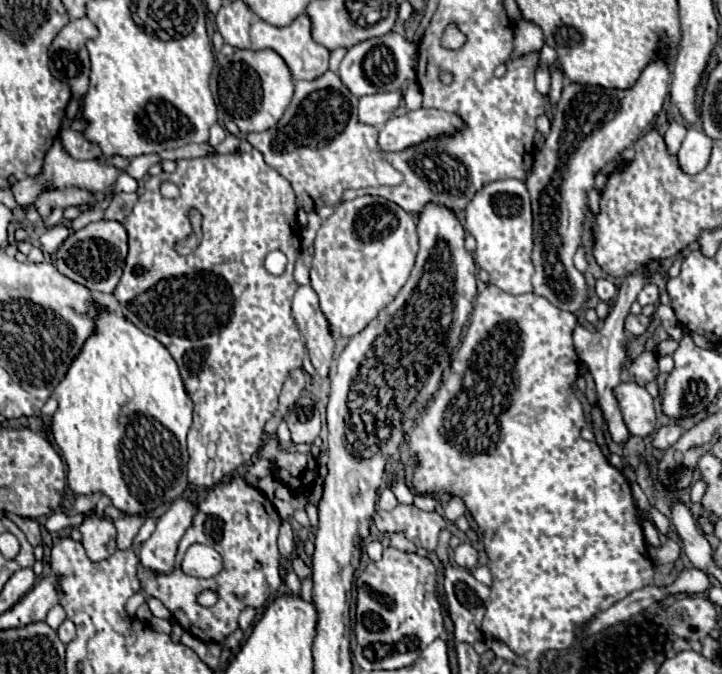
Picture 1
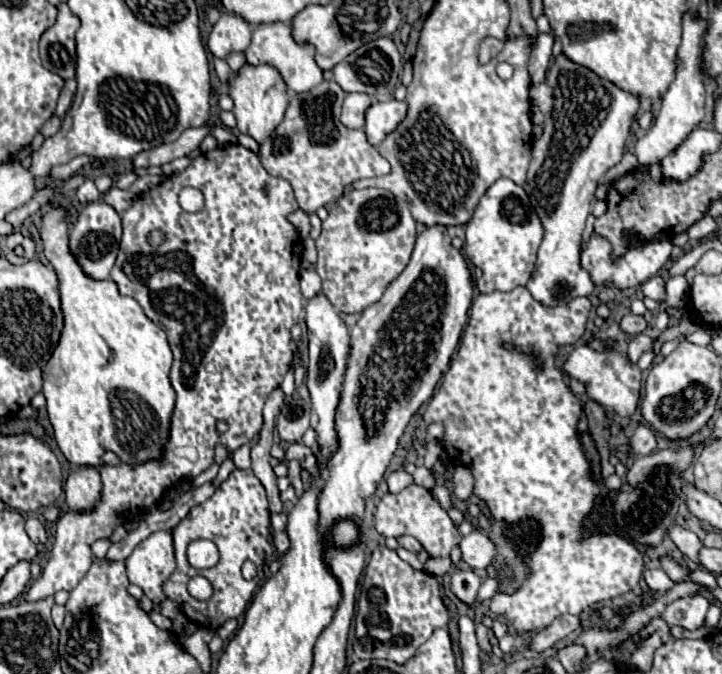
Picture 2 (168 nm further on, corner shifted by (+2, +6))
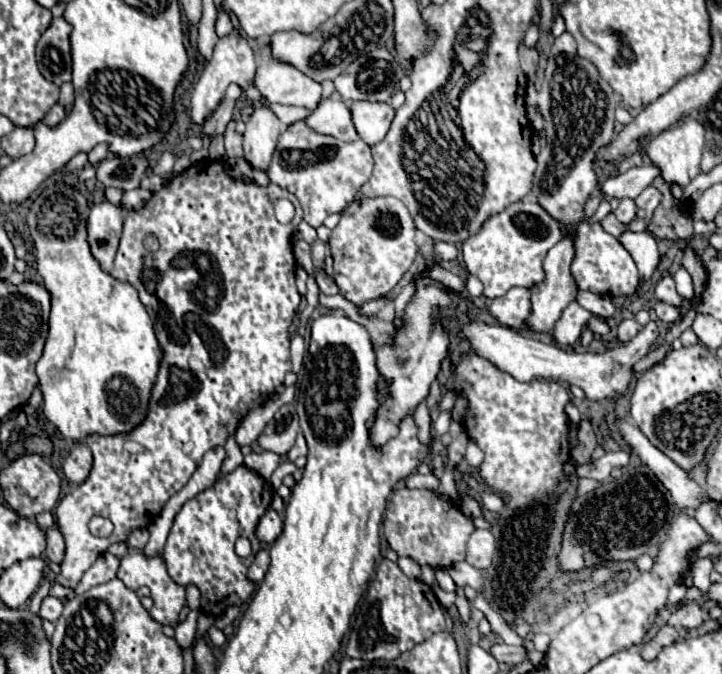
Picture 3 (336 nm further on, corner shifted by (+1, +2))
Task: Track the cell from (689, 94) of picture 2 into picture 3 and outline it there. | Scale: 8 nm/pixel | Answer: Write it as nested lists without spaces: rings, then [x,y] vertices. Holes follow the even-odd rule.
[[[693,114],[685,116],[677,126],[657,134],[645,148],[651,162],[663,168],[663,178],[667,182],[683,184],[683,188],[699,174],[699,162],[701,162],[703,150],[705,150],[705,128]]]

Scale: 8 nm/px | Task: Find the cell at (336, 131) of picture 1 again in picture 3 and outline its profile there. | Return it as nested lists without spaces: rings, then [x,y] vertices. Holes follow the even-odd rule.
[[[303,120],[285,128],[267,168],[271,182],[287,188],[299,198],[305,212],[305,222],[309,222],[313,228],[321,226],[329,214],[343,212],[345,206],[355,198],[361,184],[371,176],[371,172],[373,156],[363,140],[343,142],[333,136],[319,134],[311,130]]]

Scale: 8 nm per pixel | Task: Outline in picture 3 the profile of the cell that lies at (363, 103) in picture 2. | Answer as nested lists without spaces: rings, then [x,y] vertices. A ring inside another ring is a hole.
[[[325,100],[305,122],[319,134],[335,136],[343,142],[359,140],[359,134],[351,120],[351,108],[343,100]]]

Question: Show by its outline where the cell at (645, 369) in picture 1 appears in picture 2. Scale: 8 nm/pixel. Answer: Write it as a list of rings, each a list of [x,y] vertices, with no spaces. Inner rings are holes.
[[[646,334],[634,336],[634,338],[630,340],[630,346],[628,346],[628,358],[630,358],[632,362],[638,362],[638,358],[642,356],[642,352],[648,350],[648,348],[652,348],[652,344],[654,344],[654,340],[652,340],[650,336],[646,336]]]

